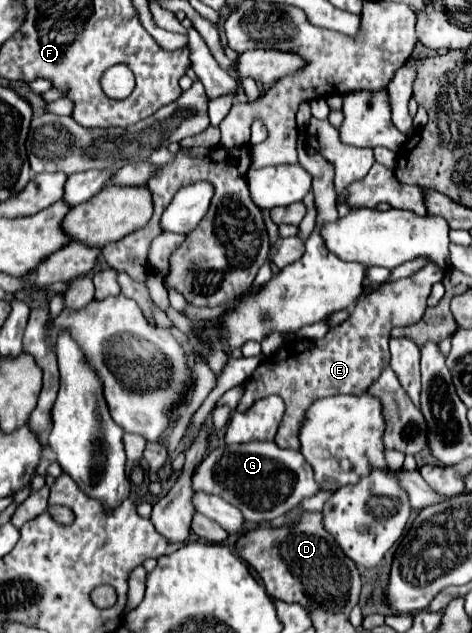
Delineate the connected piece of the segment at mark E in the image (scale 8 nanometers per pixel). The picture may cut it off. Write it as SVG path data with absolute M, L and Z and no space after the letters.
M427 263L423 269L419 269L417 273L413 273L411 277L399 279L399 281L391 281L391 283L381 283L379 287L375 287L371 293L363 295L363 301L359 301L359 305L355 305L355 309L351 309L351 315L347 321L343 321L339 327L331 329L325 337L321 339L293 339L283 343L273 355L269 355L251 375L251 379L247 379L247 389L245 395L241 397L237 411L247 411L255 401L269 397L269 395L279 395L285 401L285 419L279 425L275 443L281 449L301 449L299 443L299 433L301 433L301 425L305 421L305 413L307 409L323 397L329 395L359 395L365 393L383 373L383 369L389 365L389 347L387 341L391 337L391 329L393 327L405 327L405 325L413 325L415 321L419 321L427 309L427 297L431 291L431 285L443 279L443 271L437 265Z

